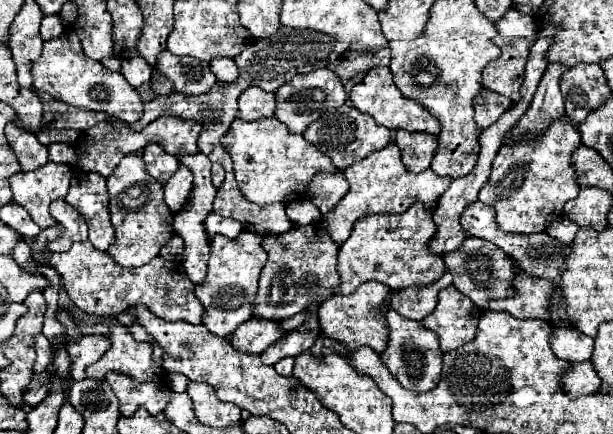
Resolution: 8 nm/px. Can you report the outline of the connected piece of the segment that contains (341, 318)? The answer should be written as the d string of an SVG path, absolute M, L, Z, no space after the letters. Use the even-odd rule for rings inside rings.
M366 281L350 295L338 295L338 293L332 295L318 309L318 319L320 319L324 335L336 337L336 341L342 341L344 345L348 345L348 349L358 349L360 345L368 345L376 353L380 353L380 349L384 349L384 345L388 341L388 327L384 321L386 309L384 309L384 313L376 313L376 307L384 301L388 291L390 291L390 287L386 287L384 283Z

